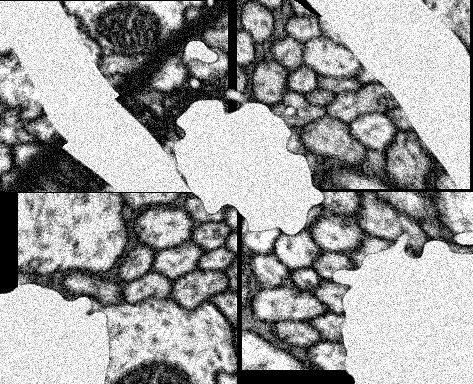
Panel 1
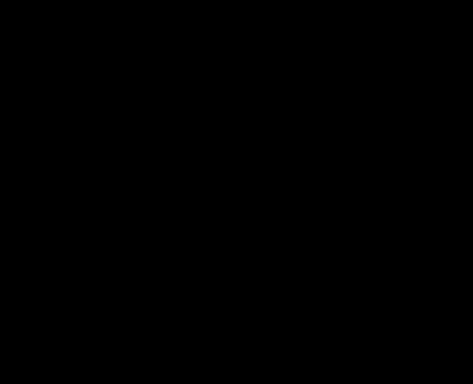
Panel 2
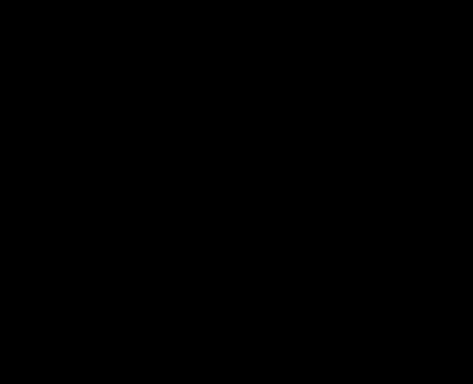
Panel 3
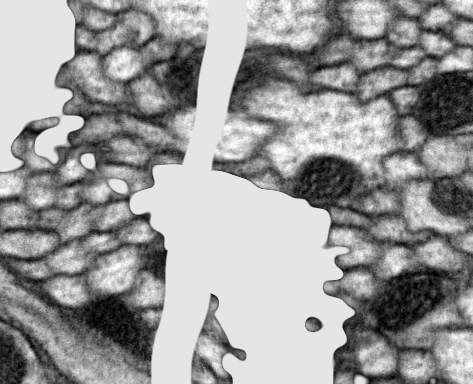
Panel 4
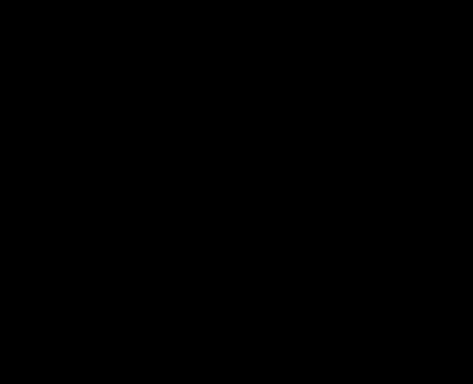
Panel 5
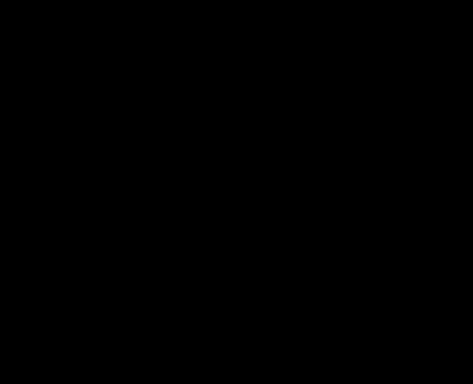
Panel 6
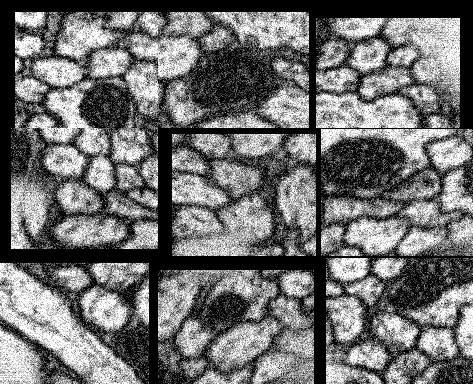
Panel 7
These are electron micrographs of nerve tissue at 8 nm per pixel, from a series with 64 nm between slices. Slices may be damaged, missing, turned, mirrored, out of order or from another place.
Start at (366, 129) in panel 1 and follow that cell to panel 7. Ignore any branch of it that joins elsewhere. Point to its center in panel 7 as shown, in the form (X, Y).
(170, 58)

